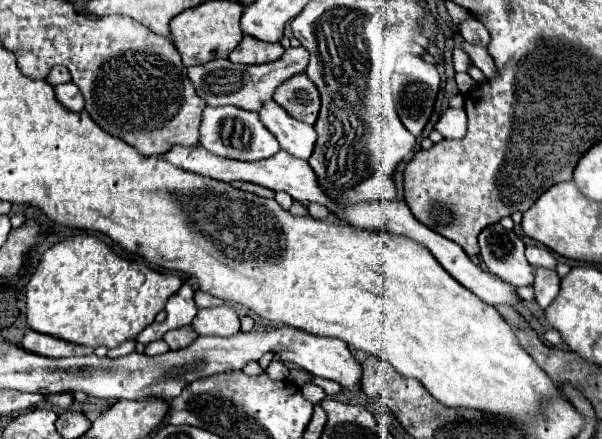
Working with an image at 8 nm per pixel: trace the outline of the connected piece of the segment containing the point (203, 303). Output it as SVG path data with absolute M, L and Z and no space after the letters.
M196 290L196 292L194 292L194 300L196 300L196 306L198 306L198 308L212 308L212 306L224 304L224 302L218 300L216 296L206 294L206 292L202 292L202 290Z

